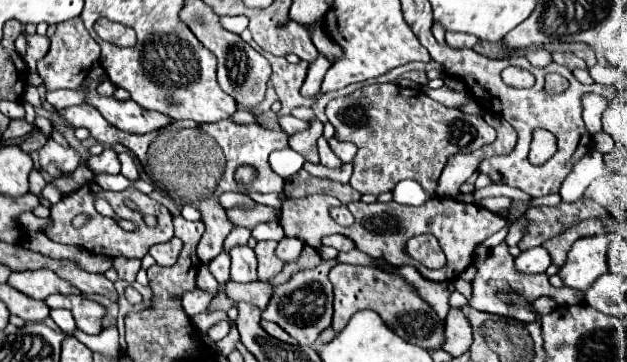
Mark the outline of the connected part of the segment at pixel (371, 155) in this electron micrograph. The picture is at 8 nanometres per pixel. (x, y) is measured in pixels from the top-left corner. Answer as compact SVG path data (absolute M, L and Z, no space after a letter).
M371 83L351 95L335 97L327 107L329 123L335 127L335 137L339 141L351 141L359 147L353 159L351 187L359 193L381 195L393 191L393 187L403 179L413 179L425 187L425 191L435 197L441 171L451 155L473 153L475 149L495 141L495 131L483 119L483 115L467 115L459 109L449 109L437 101L431 101L423 91L401 87L397 83Z

